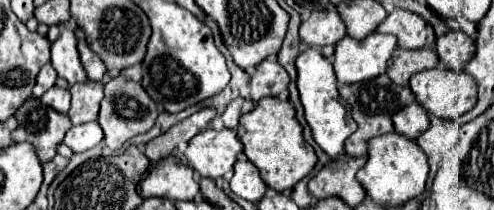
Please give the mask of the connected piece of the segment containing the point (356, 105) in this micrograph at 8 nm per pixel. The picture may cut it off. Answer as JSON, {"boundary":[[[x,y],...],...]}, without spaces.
{"boundary":[[[380,75],[376,79],[364,81],[364,83],[344,85],[344,87],[340,87],[340,95],[350,105],[352,117],[358,123],[356,133],[352,133],[352,137],[348,137],[348,141],[346,141],[346,153],[350,157],[364,157],[366,149],[368,149],[368,141],[372,137],[392,133],[394,131],[394,127],[392,127],[392,115],[398,113],[400,109],[404,109],[406,105],[410,105],[414,101],[410,87],[400,87],[400,85],[392,83],[388,79],[388,75]]]}

